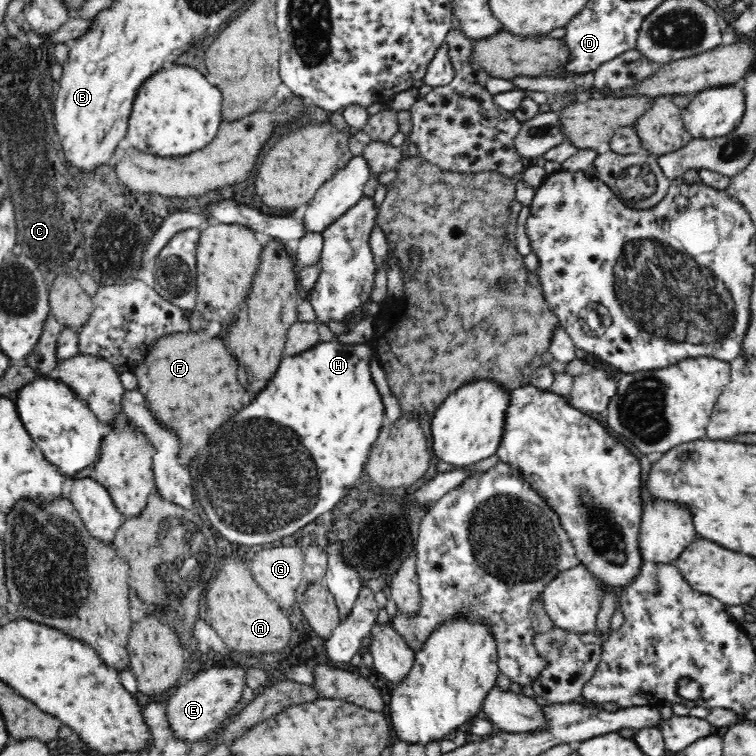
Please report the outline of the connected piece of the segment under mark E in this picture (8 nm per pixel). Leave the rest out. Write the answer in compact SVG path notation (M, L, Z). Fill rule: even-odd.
M223 662L214 664L205 670L194 668L184 680L177 685L166 701L168 705L168 721L178 737L187 743L200 740L218 729L238 702L242 700L242 692L246 688L246 670L242 665L227 665Z

